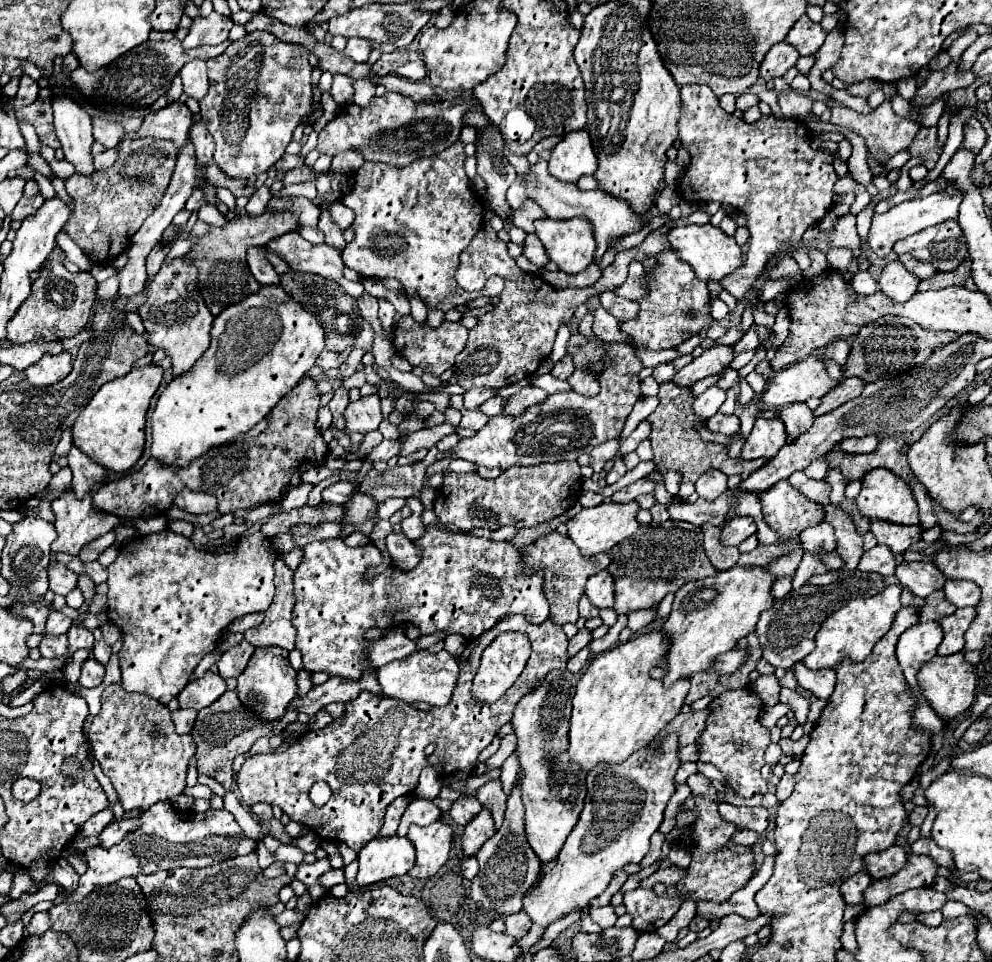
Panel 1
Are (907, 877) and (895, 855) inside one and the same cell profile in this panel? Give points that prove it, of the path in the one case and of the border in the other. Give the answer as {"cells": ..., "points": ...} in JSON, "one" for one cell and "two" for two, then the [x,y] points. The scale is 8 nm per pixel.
{"cells":"two","points":[[874,880],[884,879],[899,873],[907,865],[908,853]]}

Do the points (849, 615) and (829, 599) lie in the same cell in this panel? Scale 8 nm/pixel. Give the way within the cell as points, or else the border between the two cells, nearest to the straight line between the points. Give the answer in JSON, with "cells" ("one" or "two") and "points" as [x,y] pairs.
{"cells":"two","points":[[815,639],[815,635],[817,635],[821,625],[825,622],[825,619],[829,618],[830,614],[844,607],[853,599],[874,597],[882,593]]}

